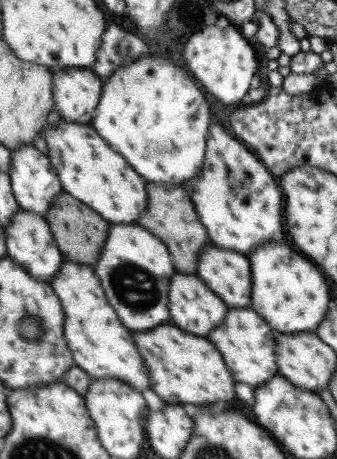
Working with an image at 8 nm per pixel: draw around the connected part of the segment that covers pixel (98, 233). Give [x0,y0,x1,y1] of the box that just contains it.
[46,191,111,269]

